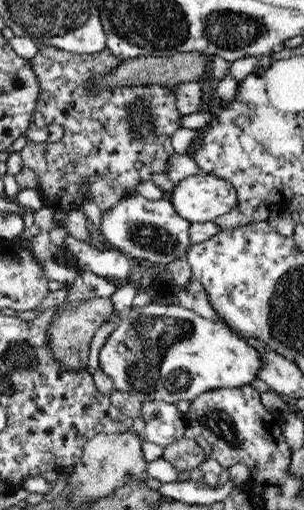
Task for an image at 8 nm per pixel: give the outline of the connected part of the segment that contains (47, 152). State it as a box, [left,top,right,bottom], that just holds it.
[20,45,180,212]

